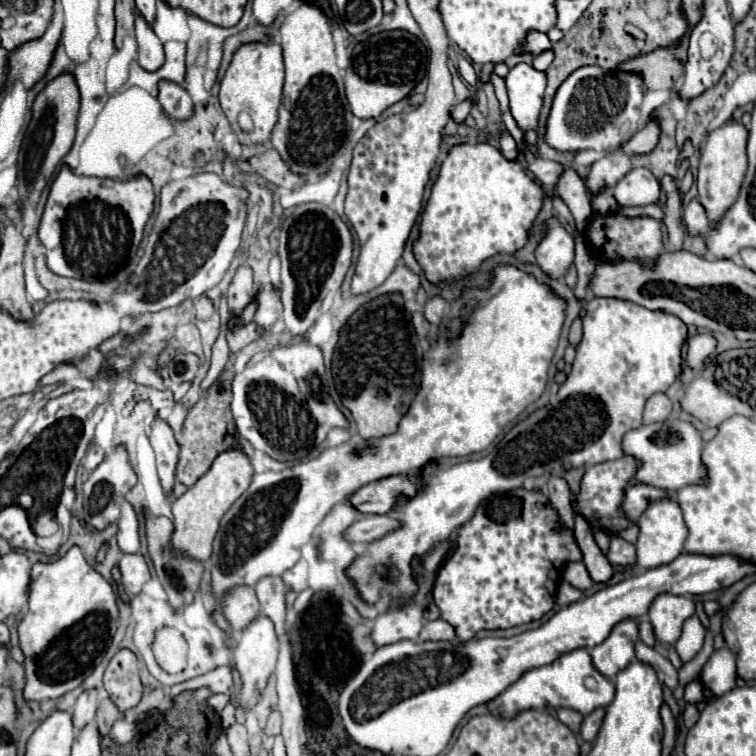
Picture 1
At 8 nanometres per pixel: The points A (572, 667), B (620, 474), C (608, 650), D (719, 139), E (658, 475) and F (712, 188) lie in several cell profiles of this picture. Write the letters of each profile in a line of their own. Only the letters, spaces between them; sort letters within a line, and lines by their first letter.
A
B
C
D F
E

